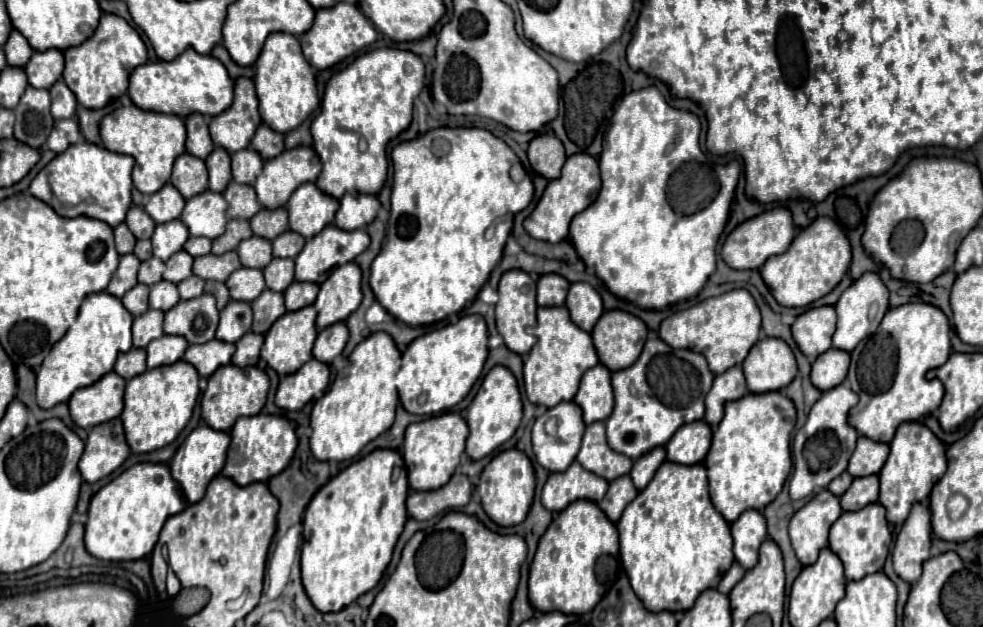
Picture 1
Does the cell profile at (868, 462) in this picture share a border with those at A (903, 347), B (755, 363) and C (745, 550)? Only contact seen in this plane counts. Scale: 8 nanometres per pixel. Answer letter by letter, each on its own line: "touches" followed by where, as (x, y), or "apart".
A: touches (873, 440)
B: apart
C: apart

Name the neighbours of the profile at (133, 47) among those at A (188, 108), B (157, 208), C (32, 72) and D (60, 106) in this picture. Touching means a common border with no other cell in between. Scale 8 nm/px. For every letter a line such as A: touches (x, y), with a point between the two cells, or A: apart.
A: touches (131, 73)
B: apart
C: touches (64, 64)
D: touches (71, 91)

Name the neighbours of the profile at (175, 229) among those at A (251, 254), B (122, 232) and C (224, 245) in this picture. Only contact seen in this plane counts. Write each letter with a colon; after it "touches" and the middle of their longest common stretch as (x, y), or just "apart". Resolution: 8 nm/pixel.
A: apart
B: apart
C: apart

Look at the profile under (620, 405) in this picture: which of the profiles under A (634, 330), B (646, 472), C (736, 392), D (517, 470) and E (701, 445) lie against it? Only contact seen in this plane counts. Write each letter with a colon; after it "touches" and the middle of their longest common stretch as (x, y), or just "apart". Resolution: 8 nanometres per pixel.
A: touches (636, 358)
B: touches (648, 452)
C: touches (706, 396)
D: apart
E: touches (679, 427)

